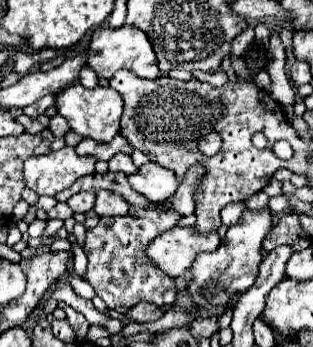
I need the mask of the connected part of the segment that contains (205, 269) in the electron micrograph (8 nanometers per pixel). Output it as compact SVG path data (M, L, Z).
M265 209L261 213L245 211L243 219L245 219L243 225L229 227L229 231L217 251L197 255L197 259L191 267L191 281L187 285L187 295L201 309L225 305L233 293L247 291L259 275L261 241L271 229L271 213L269 213L269 209Z

